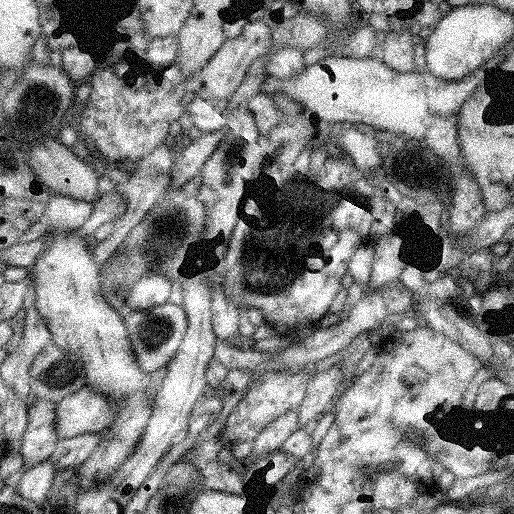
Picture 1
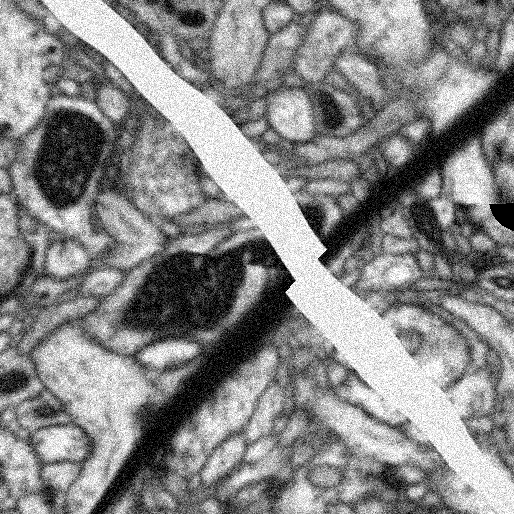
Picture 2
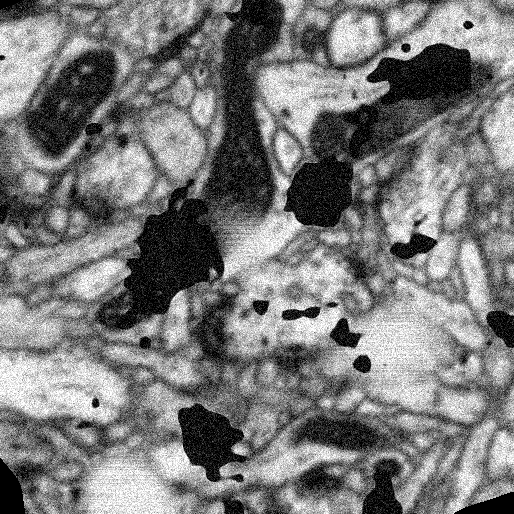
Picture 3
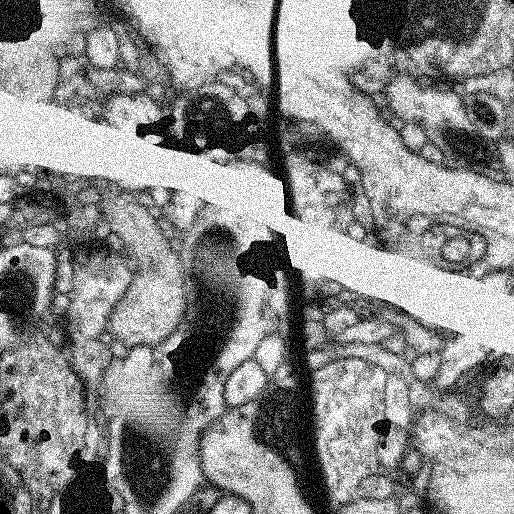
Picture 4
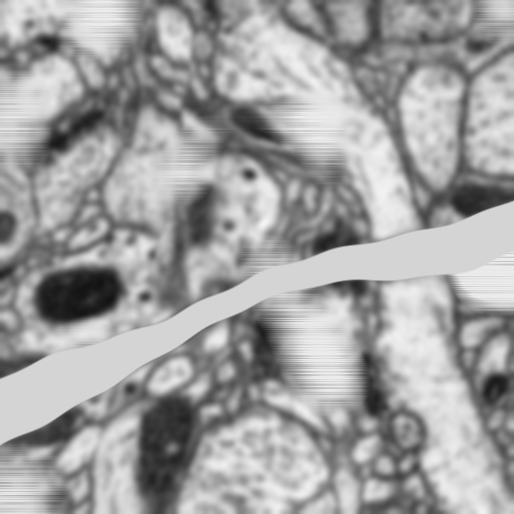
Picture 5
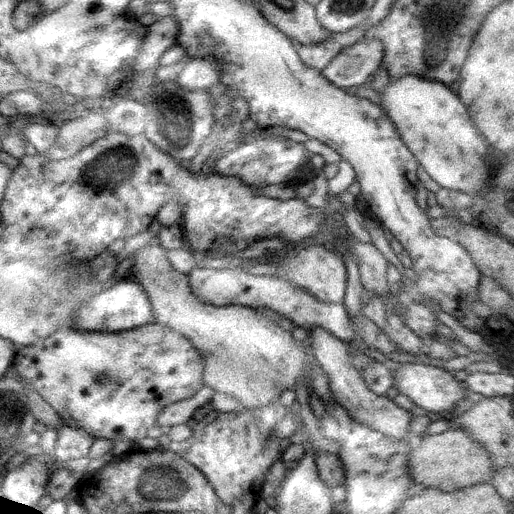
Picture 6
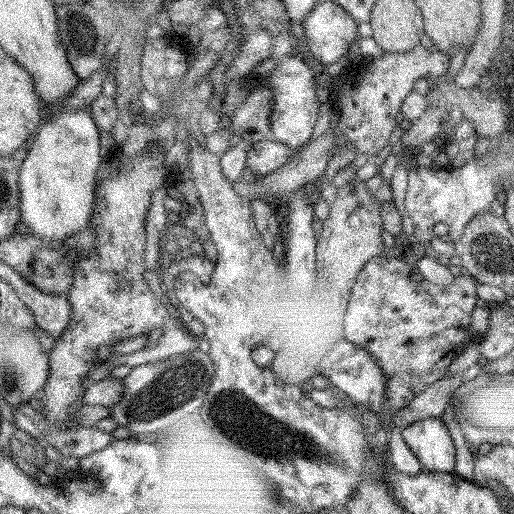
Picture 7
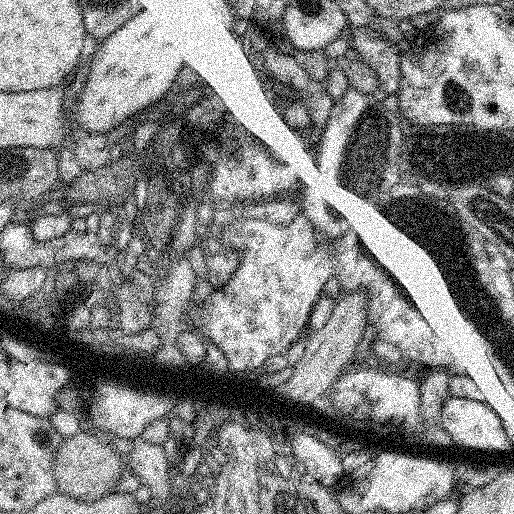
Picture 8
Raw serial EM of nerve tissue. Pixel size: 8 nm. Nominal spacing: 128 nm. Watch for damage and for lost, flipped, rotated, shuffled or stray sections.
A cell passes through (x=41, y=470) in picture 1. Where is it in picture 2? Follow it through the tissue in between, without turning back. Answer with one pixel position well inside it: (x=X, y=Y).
(x=35, y=507)

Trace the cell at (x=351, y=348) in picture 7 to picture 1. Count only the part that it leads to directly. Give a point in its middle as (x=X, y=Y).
(x=152, y=290)

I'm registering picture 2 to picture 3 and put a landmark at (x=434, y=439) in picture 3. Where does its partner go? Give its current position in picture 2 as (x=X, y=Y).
(x=490, y=318)

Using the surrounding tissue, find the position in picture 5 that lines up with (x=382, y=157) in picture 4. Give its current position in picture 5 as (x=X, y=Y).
(x=417, y=332)

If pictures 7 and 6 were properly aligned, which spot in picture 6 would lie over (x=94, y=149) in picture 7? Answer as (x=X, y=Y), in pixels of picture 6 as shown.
(x=418, y=153)

